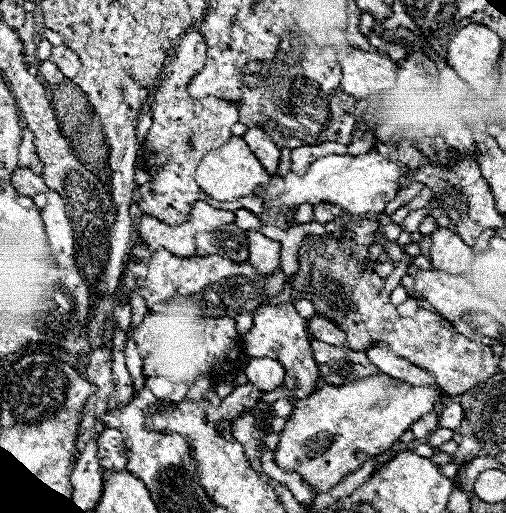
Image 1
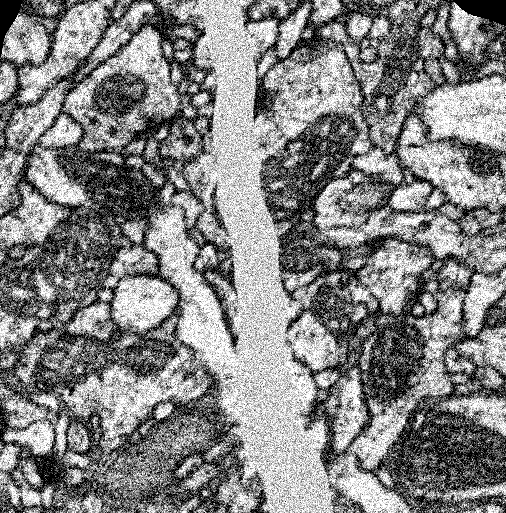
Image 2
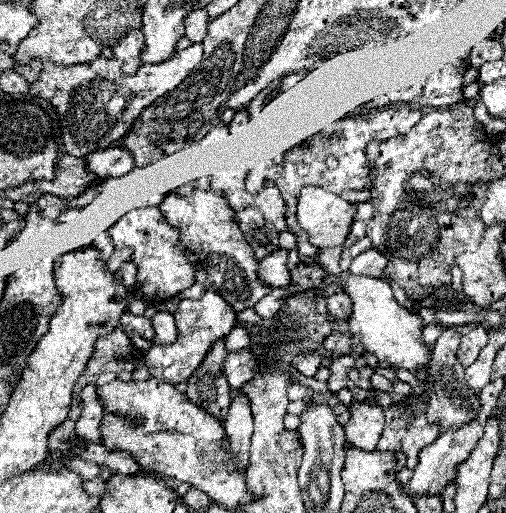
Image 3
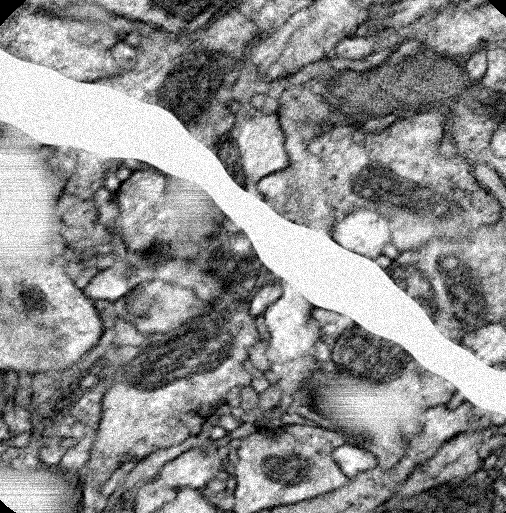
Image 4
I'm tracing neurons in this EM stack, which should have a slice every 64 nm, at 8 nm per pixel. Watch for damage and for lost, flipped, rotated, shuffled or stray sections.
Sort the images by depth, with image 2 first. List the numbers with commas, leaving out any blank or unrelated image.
2, 4, 1, 3

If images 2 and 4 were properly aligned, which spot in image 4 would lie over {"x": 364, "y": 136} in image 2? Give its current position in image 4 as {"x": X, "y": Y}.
{"x": 119, "y": 358}

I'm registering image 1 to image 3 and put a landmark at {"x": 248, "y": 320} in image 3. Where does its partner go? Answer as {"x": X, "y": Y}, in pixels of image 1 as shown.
{"x": 298, "y": 294}

